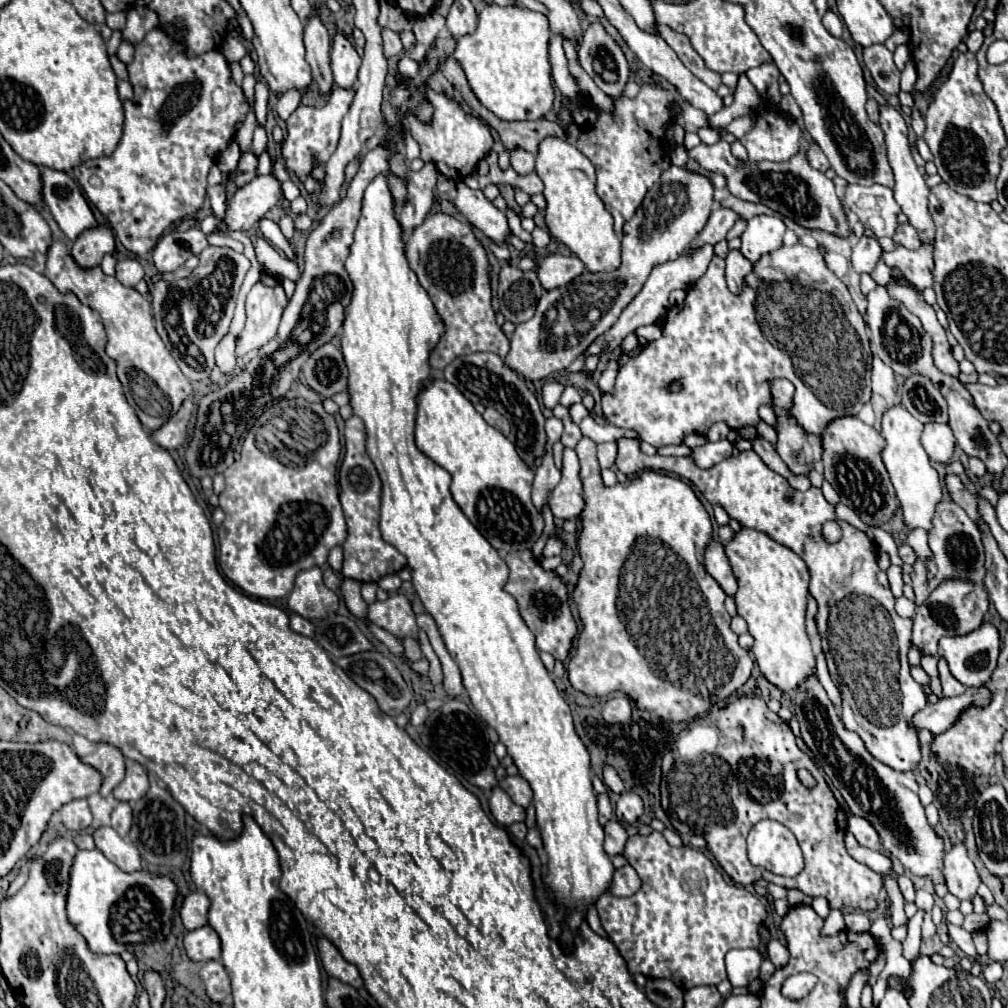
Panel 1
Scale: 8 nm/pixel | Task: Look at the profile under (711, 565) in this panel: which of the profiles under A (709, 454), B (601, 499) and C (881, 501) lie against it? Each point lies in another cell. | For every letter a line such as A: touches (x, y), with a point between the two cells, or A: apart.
A: apart
B: touches (708, 572)
C: apart

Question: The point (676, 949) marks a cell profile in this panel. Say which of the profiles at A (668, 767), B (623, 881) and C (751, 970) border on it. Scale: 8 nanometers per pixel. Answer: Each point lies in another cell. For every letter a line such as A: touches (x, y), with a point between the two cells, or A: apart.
A: touches (733, 882)
B: touches (636, 891)
C: touches (734, 948)

